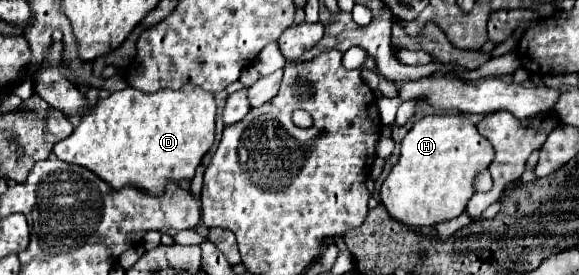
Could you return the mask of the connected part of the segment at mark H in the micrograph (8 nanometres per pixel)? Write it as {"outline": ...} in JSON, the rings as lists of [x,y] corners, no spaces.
{"outline":[[[428,115],[414,121],[400,145],[400,159],[380,187],[380,203],[388,215],[404,227],[432,227],[462,215],[468,199],[474,195],[474,179],[494,161],[492,143],[462,115]]]}

